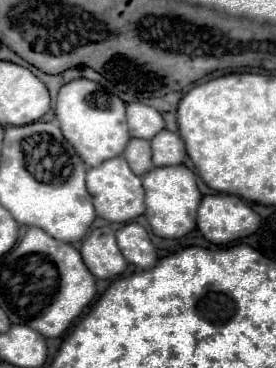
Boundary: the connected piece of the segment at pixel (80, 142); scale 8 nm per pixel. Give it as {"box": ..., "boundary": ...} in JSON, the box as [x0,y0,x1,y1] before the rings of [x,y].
{"box":[55,78,129,166],"boundary":[[[87,78],[73,80],[59,90],[55,116],[59,120],[63,136],[67,138],[67,142],[71,142],[71,146],[87,166],[99,166],[107,158],[121,156],[121,152],[129,142],[125,122],[125,102],[117,96],[107,94],[97,82],[91,82]]]}

